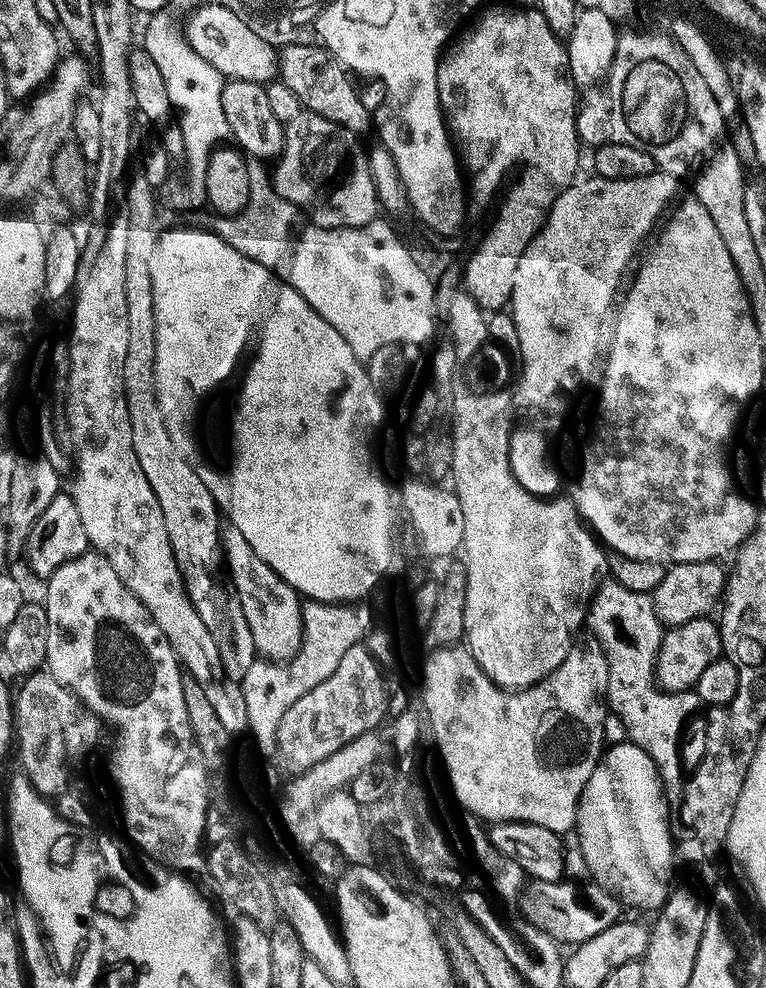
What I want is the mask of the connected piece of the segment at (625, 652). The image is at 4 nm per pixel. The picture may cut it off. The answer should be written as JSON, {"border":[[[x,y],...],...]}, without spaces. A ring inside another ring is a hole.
{"border":[[[616,578],[606,580],[599,585],[592,598],[587,623],[590,628],[592,624],[593,634],[598,636],[600,646],[608,655],[608,700],[615,715],[617,712],[628,726],[631,743],[645,748],[654,758],[664,780],[665,791],[671,797],[681,797],[686,772],[684,776],[680,739],[684,736],[688,719],[702,708],[701,698],[694,690],[665,692],[658,683],[656,660],[660,657],[666,628],[656,616],[656,604],[651,595],[627,589]]]}

